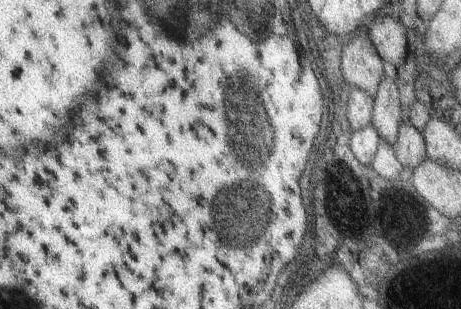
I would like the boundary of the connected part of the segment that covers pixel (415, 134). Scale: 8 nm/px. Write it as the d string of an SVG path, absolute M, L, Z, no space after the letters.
M407 121L401 122L396 133L396 140L392 145L394 156L401 167L412 170L426 157L424 141L419 131L410 126Z

